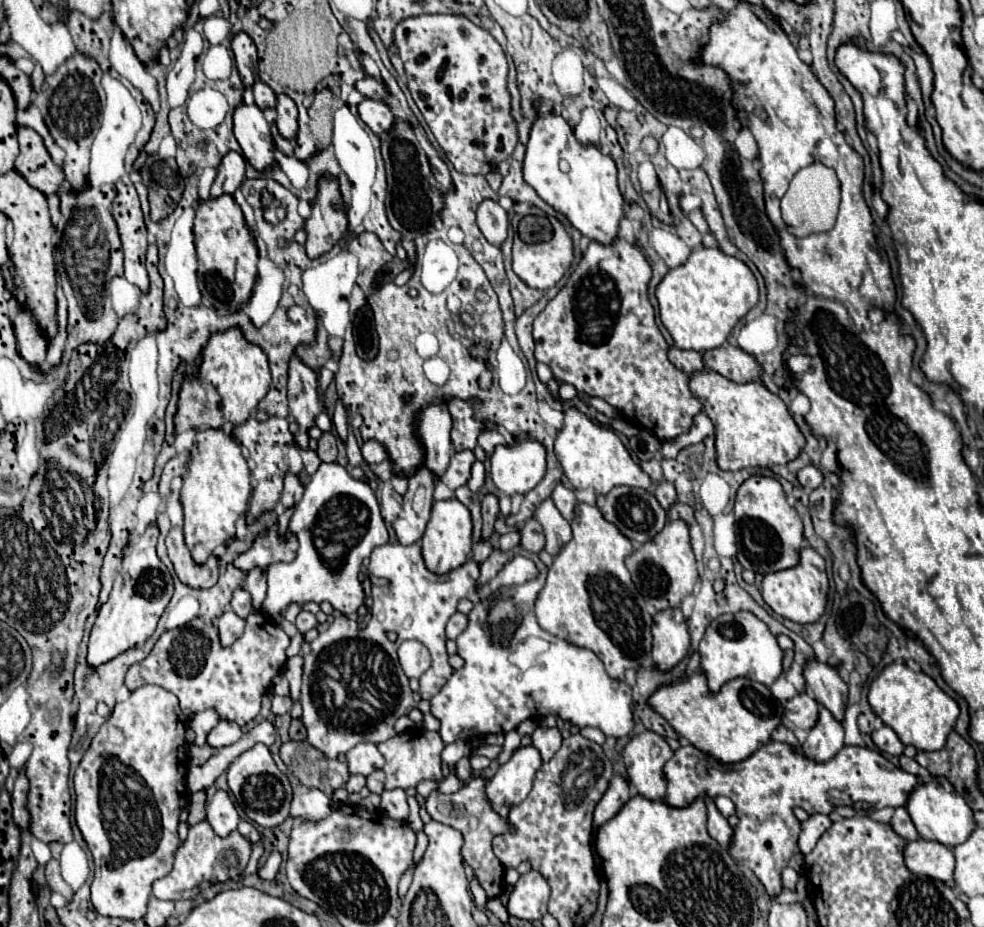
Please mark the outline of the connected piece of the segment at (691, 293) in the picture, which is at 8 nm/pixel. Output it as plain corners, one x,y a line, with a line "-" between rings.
715,248
693,250
689,260
667,272
657,288
661,322
681,350
709,352
723,346
733,326
757,304
759,290
753,272
737,258

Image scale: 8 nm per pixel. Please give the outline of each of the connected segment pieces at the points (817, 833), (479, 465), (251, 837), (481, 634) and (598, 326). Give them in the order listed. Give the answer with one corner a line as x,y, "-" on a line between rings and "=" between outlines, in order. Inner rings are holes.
813,814
809,820
801,822
801,836
799,836
799,848
803,854
811,852
821,838
821,834
831,826
831,818
827,814
=
477,460
473,464
473,468
471,468
471,478
469,478
467,486
477,494
481,490
481,486
483,486
483,480
485,480
485,468
483,468
483,462
=
241,820
237,830
239,830
239,834
241,834
243,838
247,838
253,846
255,846
255,844
259,842
259,838
261,838
261,836
259,836
259,832
257,832
257,828
255,828
251,822
247,822
247,820
=
521,546
509,552
499,552
495,548
480,566
477,587
481,588
503,564
519,554
537,564
539,576
509,590
501,588
487,600
475,604
469,612
469,626
457,636
457,654
465,660
465,666
429,700
431,714
441,722
439,734
443,742
451,744
455,740
467,742
475,736
507,734
527,718
545,716
557,716
579,728
593,726
605,736
627,736
633,730
631,688
625,682
613,680
591,650
571,646
537,624
533,604
547,578
547,566
537,554
-
525,640
531,642
531,648
525,648
=
617,238
611,246
591,242
569,282
533,322
535,360
547,364
559,384
573,384
577,392
601,398
617,406
615,410
627,422
651,430
659,440
671,440
689,432
701,404
689,390
689,376
677,370
667,358
669,344
655,324
655,310
647,294
649,280
651,266
639,246
627,244
623,238

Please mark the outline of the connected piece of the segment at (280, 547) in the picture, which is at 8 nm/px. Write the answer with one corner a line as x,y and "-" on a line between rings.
273,526
267,536
261,536
255,540
253,548
247,550
245,554
241,554
235,560
235,566
249,572
255,566
267,568
273,562
291,562
295,558
295,550
297,550
297,540
291,538
289,542
277,536
277,526

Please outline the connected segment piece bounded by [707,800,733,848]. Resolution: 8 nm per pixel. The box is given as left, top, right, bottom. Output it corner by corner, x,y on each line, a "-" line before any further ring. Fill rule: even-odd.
707,800
707,812
709,812
709,820
707,820
709,836
713,840
717,840
721,846
729,848
731,846
731,838
733,838
733,828
729,826
727,818
721,816
721,812
715,808
713,800

